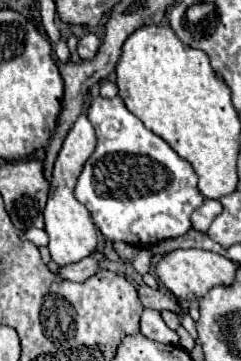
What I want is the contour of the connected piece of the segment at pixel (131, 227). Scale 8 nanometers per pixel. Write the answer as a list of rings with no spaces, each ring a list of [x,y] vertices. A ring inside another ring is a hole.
[[[95,96],[87,110],[87,118],[97,132],[97,148],[77,180],[75,198],[91,212],[93,222],[101,234],[113,242],[127,242],[137,248],[149,248],[161,240],[177,238],[191,230],[189,216],[205,200],[197,188],[197,174],[191,164],[179,158],[179,154],[175,154],[175,150],[161,136],[147,130],[145,124],[127,110],[125,102],[119,96]]]

